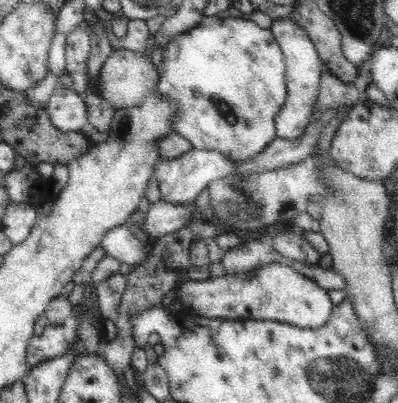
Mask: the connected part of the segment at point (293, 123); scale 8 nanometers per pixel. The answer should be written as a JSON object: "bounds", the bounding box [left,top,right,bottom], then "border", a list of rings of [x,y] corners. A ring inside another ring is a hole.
{"bounds":[271,19,323,139],"border":[[[276,19],[271,27],[272,34],[279,43],[286,66],[285,78],[287,97],[282,109],[274,117],[276,135],[282,139],[298,139],[310,121],[316,101],[319,97],[320,74],[323,63],[316,51],[314,42],[307,32],[294,19]]]}

